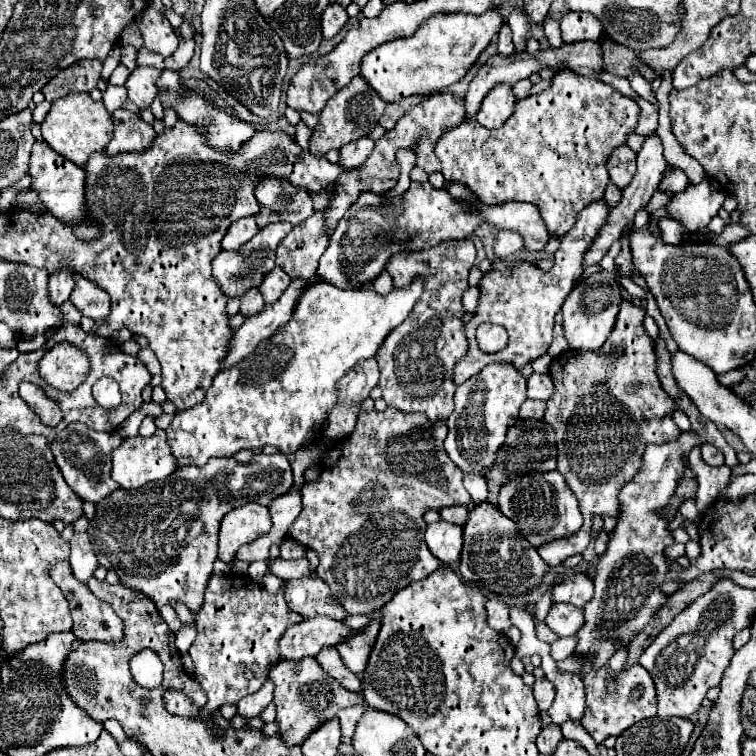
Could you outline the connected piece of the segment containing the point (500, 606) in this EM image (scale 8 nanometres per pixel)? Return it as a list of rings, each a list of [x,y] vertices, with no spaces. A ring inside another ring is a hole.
[[[493,597],[487,601],[487,623],[489,627],[497,629],[497,633],[507,633],[511,627],[509,607],[499,597]]]

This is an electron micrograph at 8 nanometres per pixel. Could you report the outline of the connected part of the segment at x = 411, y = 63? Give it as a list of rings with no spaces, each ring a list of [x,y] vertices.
[[[489,9],[483,15],[433,15],[411,37],[385,43],[367,53],[361,63],[361,75],[381,95],[381,99],[391,103],[409,95],[441,91],[465,77],[503,23],[505,17],[499,9]]]

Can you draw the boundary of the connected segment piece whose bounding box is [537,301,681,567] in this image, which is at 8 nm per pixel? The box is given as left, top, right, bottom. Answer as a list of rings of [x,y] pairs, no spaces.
[[[623,301],[615,329],[599,351],[581,351],[579,357],[573,357],[573,351],[567,351],[555,357],[553,365],[549,367],[549,373],[555,383],[555,393],[547,401],[545,421],[555,429],[555,443],[559,451],[557,469],[561,469],[569,487],[575,491],[579,499],[579,509],[585,519],[581,529],[573,537],[565,537],[565,541],[549,541],[549,545],[541,545],[541,549],[537,549],[549,567],[557,567],[567,557],[585,551],[585,547],[589,545],[589,533],[595,515],[609,515],[615,519],[621,515],[617,493],[621,491],[621,485],[629,483],[633,479],[633,473],[641,469],[641,453],[645,451],[645,445],[669,443],[681,435],[681,429],[671,419],[673,411],[677,409],[677,403],[663,391],[655,373],[655,345],[643,327],[643,317],[645,309]]]

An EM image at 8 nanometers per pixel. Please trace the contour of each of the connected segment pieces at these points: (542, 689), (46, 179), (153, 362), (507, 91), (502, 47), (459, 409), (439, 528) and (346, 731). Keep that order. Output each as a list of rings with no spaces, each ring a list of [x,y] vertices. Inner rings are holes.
[[[537,679],[535,685],[533,685],[533,693],[535,693],[535,701],[537,701],[537,707],[541,711],[547,711],[555,699],[555,687],[551,681],[547,679]]]
[[[35,143],[33,153],[31,153],[31,165],[29,165],[29,175],[33,177],[31,187],[39,193],[41,201],[53,213],[57,219],[65,221],[67,225],[75,227],[75,235],[81,241],[95,241],[101,235],[101,229],[85,217],[85,171],[71,161],[65,161],[59,153],[53,153],[49,145],[45,143]],[[83,199],[83,203],[81,203]]]
[[[150,347],[141,349],[137,356],[145,363],[152,376],[160,374],[161,365]]]
[[[495,85],[493,91],[489,91],[481,103],[481,109],[477,113],[477,123],[485,129],[499,129],[515,111],[515,95],[511,85]]]
[[[503,25],[499,33],[499,55],[513,55],[513,53],[515,53],[515,45],[511,41],[511,29],[509,25]]]
[[[487,365],[455,391],[455,409],[447,419],[449,435],[445,449],[463,473],[485,475],[497,459],[497,449],[505,443],[505,433],[519,421],[519,407],[527,399],[525,377],[513,365]]]
[[[447,521],[431,523],[431,525],[427,525],[425,541],[437,559],[441,559],[445,565],[451,565],[451,563],[459,561],[459,557],[461,557],[463,527],[447,523]]]
[[[355,705],[355,707],[349,707],[349,709],[341,709],[339,721],[341,721],[341,733],[343,733],[345,743],[351,743],[355,725],[361,719],[363,713],[365,713],[365,705]]]

